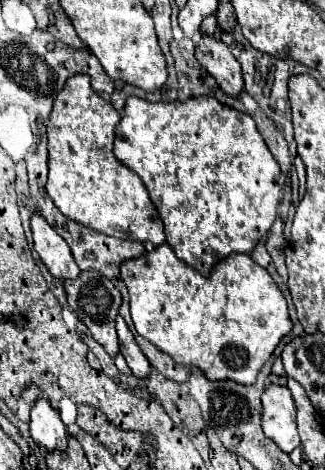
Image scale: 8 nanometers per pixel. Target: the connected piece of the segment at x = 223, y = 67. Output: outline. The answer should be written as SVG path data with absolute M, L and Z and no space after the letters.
M198 34L194 38L194 56L204 64L204 68L216 78L220 88L238 98L240 92L244 90L244 80L240 72L240 64L232 56L226 44L218 42L214 36Z

